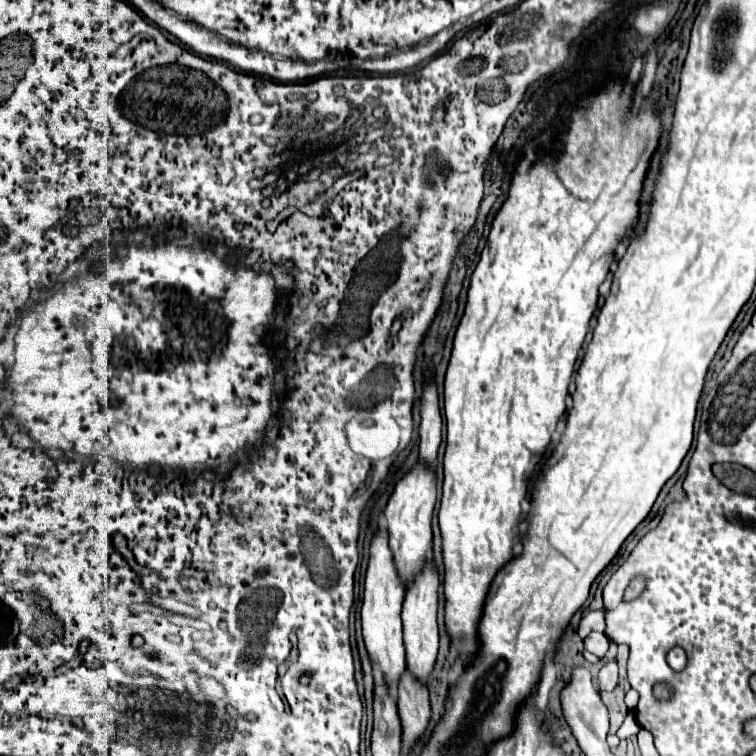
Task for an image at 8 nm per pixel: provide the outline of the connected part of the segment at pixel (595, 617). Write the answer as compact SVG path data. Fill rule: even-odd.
M605 609L589 611L579 625L579 635L584 639L591 631L605 631Z

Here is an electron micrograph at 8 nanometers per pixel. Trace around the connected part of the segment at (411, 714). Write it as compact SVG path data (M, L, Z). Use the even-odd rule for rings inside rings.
M407 669L399 679L397 707L399 707L401 725L403 725L403 755L407 755L413 741L417 741L427 729L429 715L431 715L427 687L419 685L415 677L407 673Z

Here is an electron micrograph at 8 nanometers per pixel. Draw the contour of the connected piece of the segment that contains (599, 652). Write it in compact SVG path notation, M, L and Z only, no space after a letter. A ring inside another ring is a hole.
M591 633L587 639L585 639L585 649L591 651L593 655L597 655L599 659L605 657L605 653L609 651L609 639L605 633Z

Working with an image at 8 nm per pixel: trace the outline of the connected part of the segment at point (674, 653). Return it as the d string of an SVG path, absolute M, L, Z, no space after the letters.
M673 647L669 653L667 653L667 663L673 671L683 671L685 665L687 665L687 657L685 657L685 651L681 647Z

